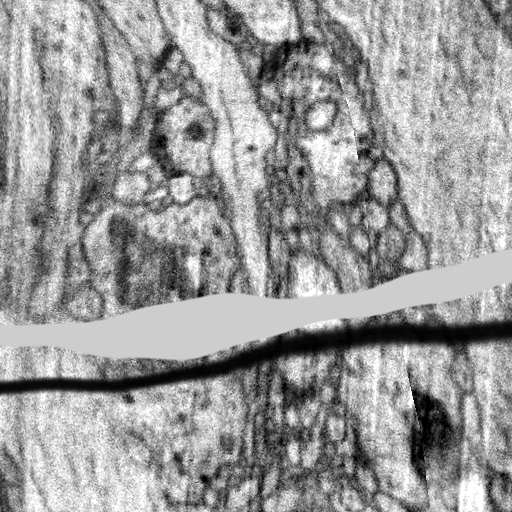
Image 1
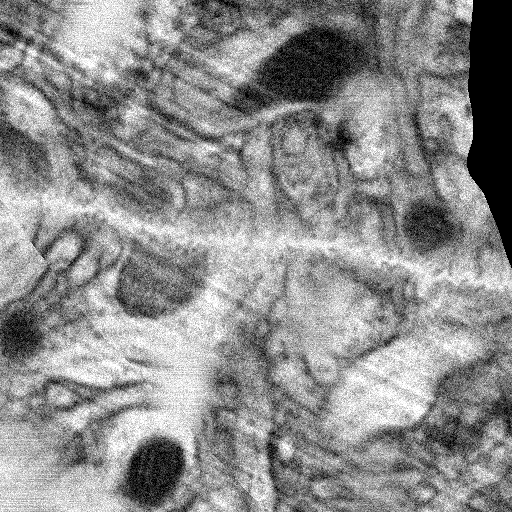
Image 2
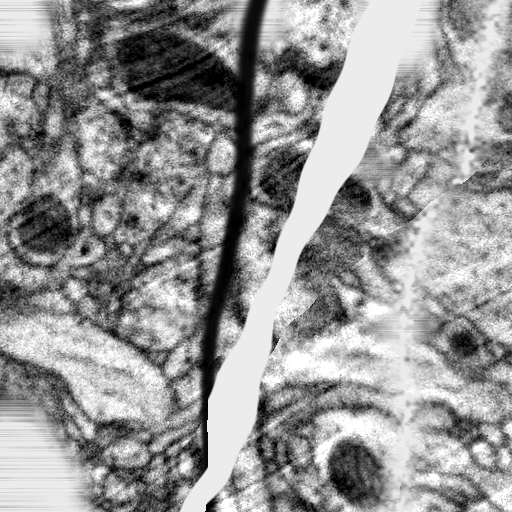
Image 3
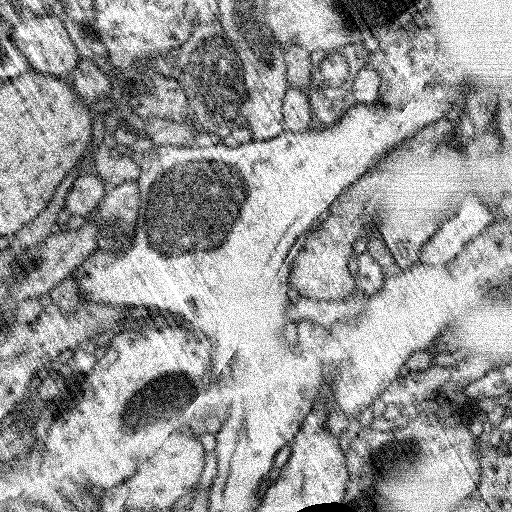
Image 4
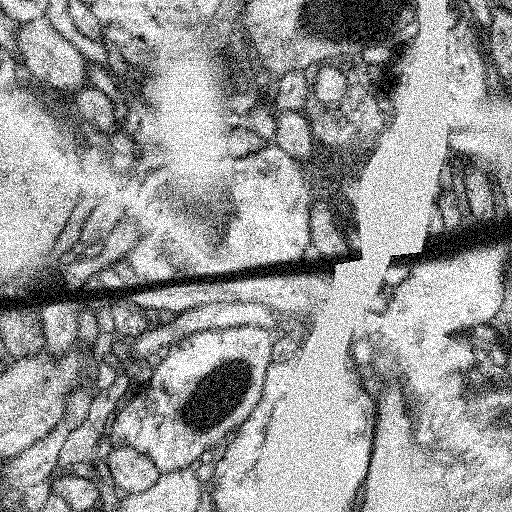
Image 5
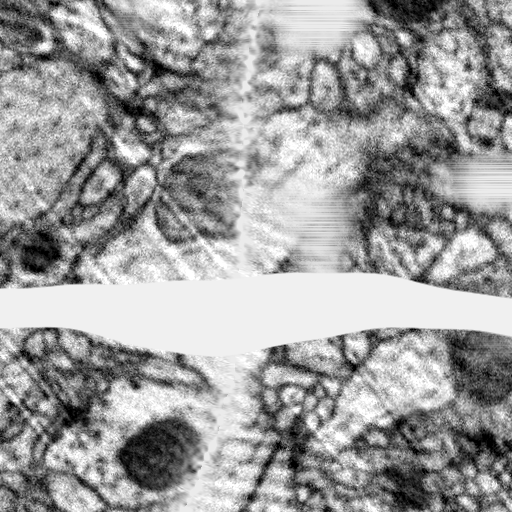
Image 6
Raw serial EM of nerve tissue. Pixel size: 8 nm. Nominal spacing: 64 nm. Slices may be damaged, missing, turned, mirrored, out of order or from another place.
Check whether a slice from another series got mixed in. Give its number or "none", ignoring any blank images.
1

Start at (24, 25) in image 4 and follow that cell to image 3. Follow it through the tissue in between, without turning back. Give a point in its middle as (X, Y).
(443, 115)

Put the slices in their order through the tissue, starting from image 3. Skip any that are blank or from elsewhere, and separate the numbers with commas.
3, 2, 5, 6, 4

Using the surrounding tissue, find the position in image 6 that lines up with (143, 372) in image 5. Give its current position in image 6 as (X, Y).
(83, 401)

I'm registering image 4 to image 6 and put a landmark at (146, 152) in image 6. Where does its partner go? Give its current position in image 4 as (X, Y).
(126, 167)

